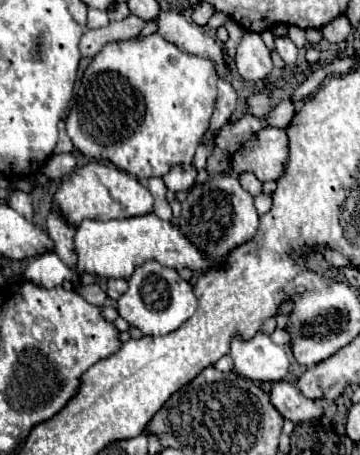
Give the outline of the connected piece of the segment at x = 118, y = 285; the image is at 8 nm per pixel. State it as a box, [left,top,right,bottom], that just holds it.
[107,279,127,301]

